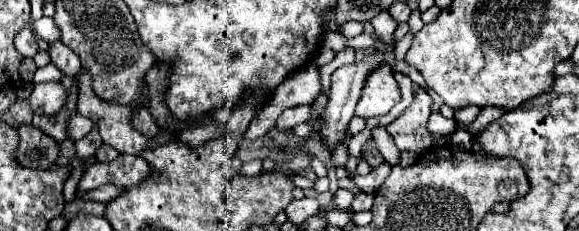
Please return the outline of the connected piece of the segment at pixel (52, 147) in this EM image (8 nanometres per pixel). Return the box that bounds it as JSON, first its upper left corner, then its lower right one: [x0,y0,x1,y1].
[16,125,58,169]

